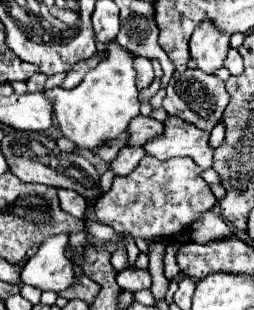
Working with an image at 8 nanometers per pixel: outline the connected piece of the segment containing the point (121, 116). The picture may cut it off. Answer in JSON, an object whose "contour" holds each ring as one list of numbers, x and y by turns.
{"contour":[[110,42,106,46,106,58,96,68,92,68,76,88,54,88,48,92,48,100,52,100,62,134,78,148,92,152,104,140,118,138,128,128,130,120,140,114,138,90,134,84,136,70,132,66,132,58,132,52,120,48,116,42]]}

